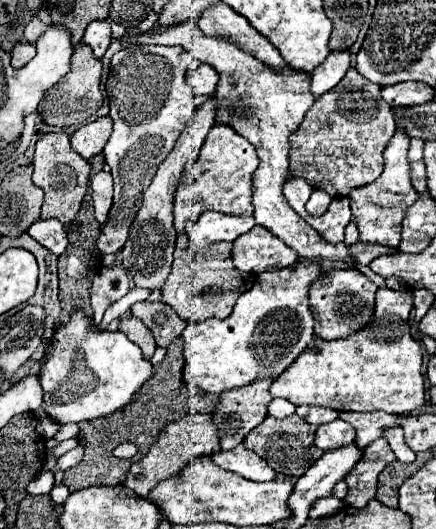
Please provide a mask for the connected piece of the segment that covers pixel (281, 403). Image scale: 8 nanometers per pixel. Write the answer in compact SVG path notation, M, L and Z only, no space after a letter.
M272 399L268 405L268 415L276 419L284 419L296 411L296 405L284 401L284 399Z

